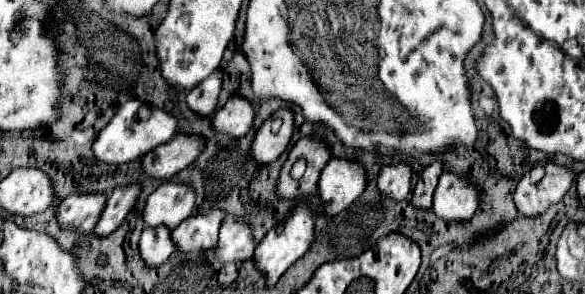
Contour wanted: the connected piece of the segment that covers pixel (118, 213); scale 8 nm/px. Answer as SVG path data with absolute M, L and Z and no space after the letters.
M131 184L127 188L115 188L105 202L105 210L101 212L101 218L97 220L95 230L91 232L95 238L107 238L109 234L113 234L121 222L125 220L125 216L129 214L129 210L135 204L135 198L139 194L139 186Z

